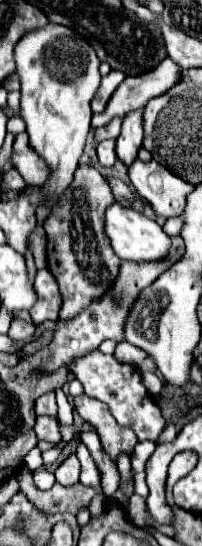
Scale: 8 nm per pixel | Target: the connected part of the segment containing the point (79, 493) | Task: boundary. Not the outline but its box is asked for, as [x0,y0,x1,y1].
[17,468,103,514]

